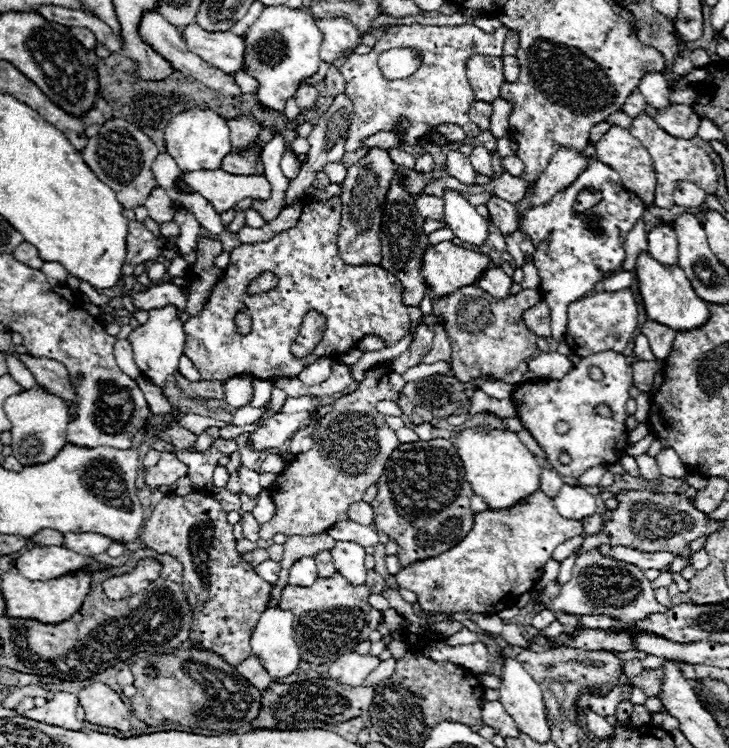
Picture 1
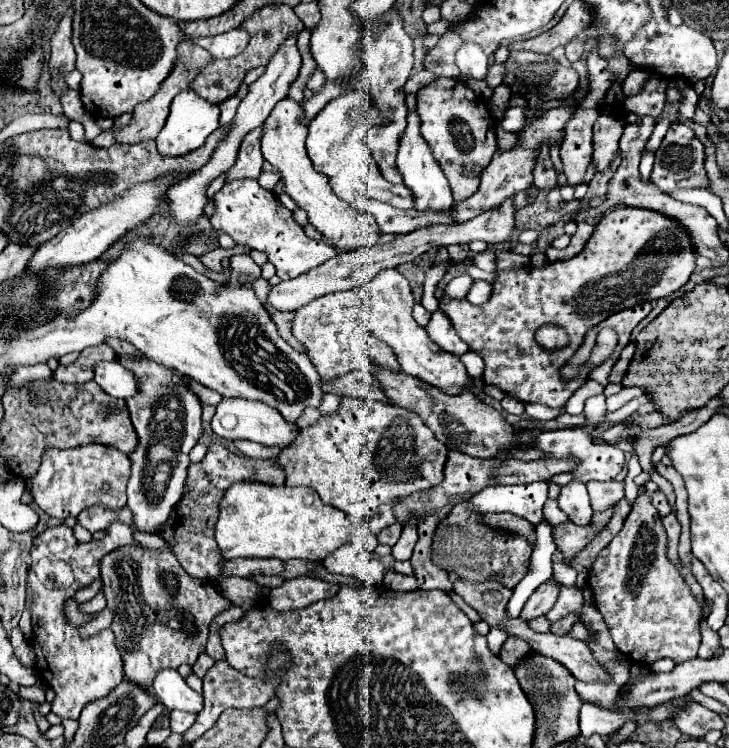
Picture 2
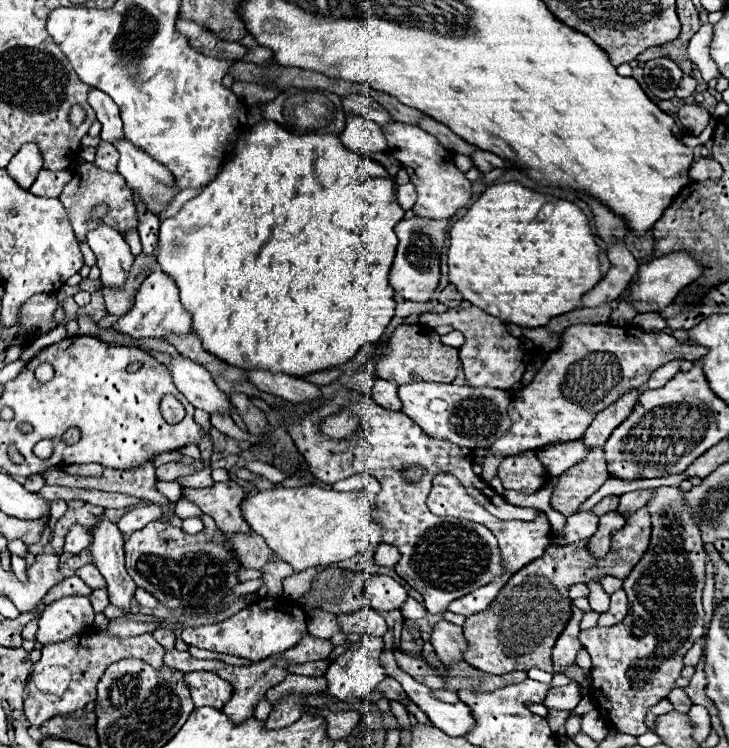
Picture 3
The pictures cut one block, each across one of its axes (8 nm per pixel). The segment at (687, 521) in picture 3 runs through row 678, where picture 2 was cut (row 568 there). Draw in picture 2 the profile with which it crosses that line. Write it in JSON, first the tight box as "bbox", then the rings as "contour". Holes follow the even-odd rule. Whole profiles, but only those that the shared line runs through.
{"bbox":[588,496,702,666],"contour":[[[650,496],[636,498],[622,530],[598,554],[598,560],[594,562],[588,576],[588,584],[594,592],[594,604],[600,610],[604,622],[608,624],[614,646],[632,662],[650,666],[654,660],[672,658],[676,664],[680,664],[696,656],[700,646],[702,610],[696,598],[692,596],[688,584],[680,576],[678,568],[666,558],[666,530],[660,522],[658,510],[652,506]]]}

